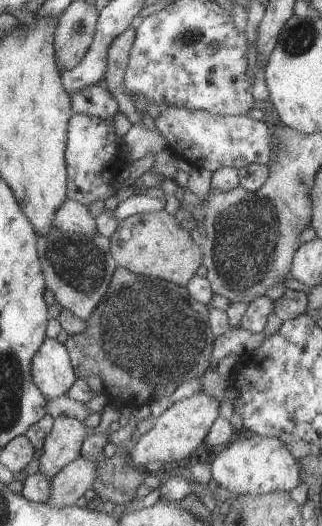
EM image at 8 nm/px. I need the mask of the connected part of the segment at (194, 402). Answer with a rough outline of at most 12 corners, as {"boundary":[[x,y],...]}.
{"boundary":[[219,401],[175,402],[136,436],[129,461],[168,468],[204,445]]}

